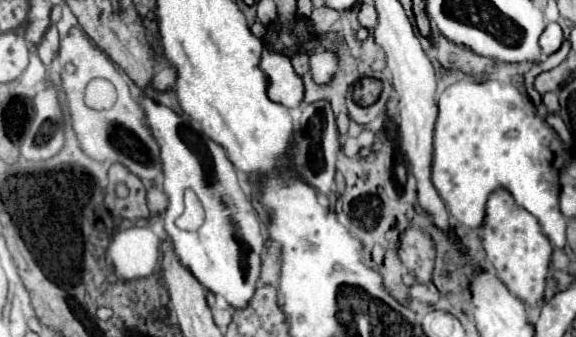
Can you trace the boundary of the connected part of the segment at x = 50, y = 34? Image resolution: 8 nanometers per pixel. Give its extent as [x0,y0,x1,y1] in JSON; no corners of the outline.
[38,24,60,64]

